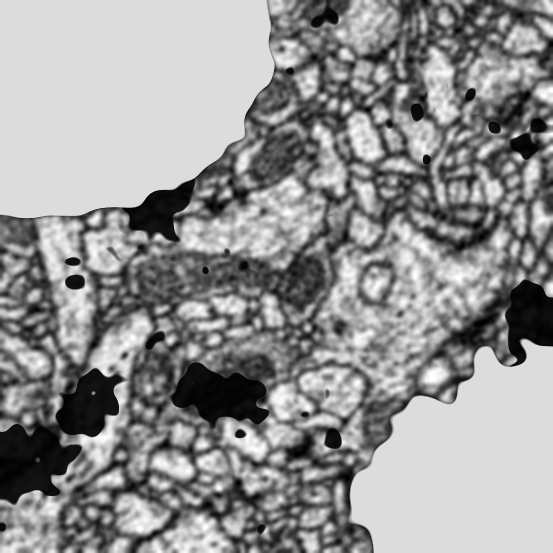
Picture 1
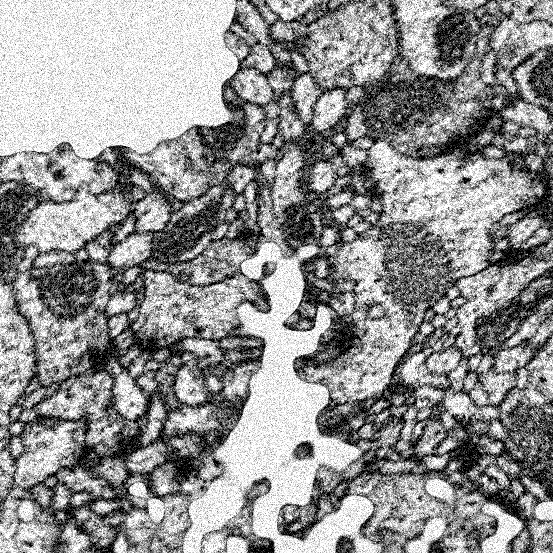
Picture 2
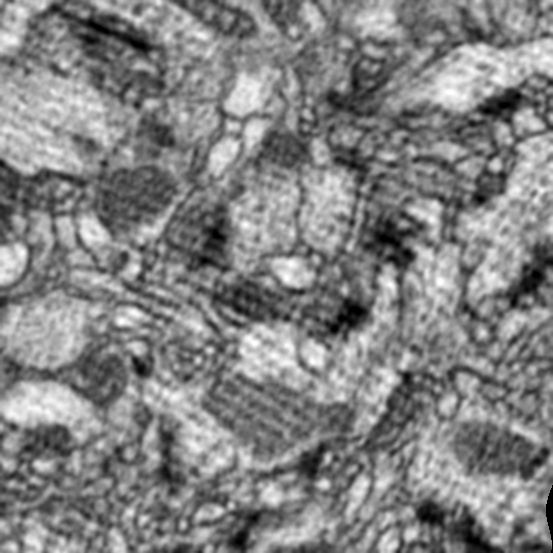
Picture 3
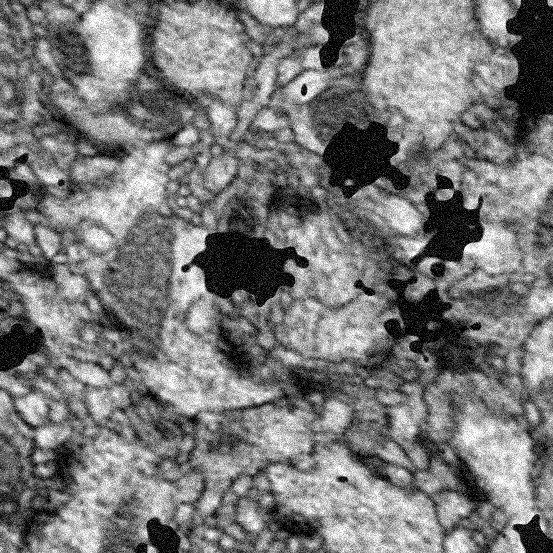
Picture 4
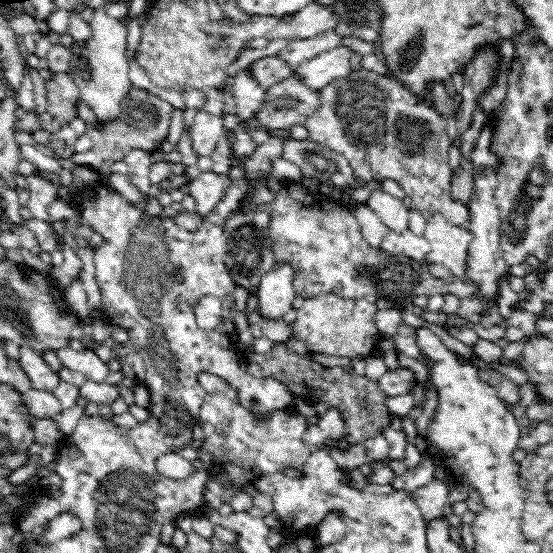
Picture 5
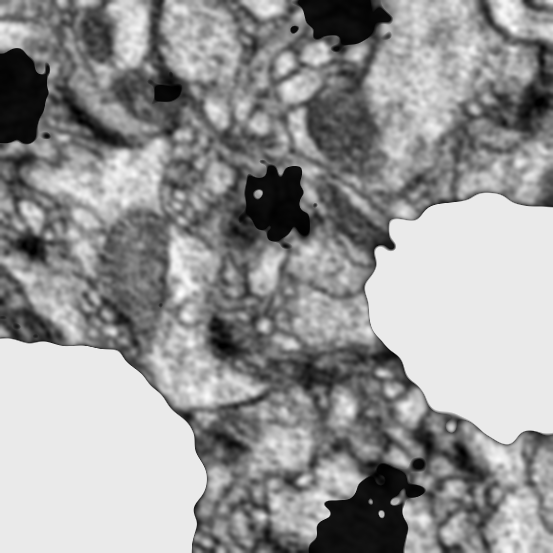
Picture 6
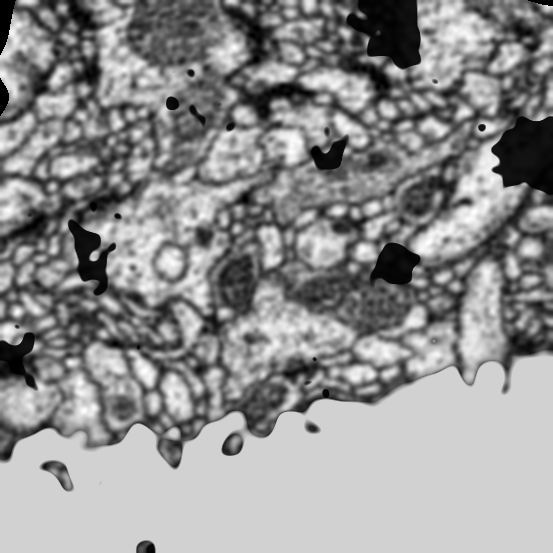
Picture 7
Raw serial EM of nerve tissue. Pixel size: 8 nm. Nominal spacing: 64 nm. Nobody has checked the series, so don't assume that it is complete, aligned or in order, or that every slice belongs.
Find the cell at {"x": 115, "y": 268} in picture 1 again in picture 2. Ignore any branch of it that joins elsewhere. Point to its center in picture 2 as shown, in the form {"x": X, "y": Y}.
{"x": 68, "y": 225}

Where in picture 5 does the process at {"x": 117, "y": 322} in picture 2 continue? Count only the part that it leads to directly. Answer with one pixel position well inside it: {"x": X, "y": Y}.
{"x": 405, "y": 339}

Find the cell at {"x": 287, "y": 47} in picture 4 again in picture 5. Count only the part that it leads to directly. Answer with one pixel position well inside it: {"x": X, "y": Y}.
{"x": 249, "y": 95}

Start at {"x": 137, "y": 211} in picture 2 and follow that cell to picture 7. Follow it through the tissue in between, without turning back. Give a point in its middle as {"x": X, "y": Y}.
{"x": 357, "y": 374}

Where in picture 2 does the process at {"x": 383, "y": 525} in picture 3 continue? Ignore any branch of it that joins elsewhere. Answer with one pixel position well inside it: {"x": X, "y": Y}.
{"x": 479, "y": 396}

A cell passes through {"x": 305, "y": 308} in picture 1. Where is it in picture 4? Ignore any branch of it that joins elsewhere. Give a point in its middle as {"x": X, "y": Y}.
{"x": 243, "y": 226}

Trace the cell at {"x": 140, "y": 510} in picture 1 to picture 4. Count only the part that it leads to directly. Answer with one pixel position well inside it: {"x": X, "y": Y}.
{"x": 451, "y": 504}

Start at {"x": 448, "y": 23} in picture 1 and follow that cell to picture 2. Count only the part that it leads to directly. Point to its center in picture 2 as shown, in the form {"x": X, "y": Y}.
{"x": 468, "y": 2}

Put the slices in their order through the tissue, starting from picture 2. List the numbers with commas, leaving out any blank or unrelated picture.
2, 6, 4, 3, 5, 7, 1

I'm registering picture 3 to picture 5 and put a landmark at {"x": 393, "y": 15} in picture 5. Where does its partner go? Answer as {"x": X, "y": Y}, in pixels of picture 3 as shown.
{"x": 45, "y": 161}

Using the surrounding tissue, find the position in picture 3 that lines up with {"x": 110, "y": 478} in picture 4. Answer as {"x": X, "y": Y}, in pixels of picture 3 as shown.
{"x": 449, "y": 462}

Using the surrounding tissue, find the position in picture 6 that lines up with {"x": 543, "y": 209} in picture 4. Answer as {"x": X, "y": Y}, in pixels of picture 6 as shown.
{"x": 533, "y": 194}

